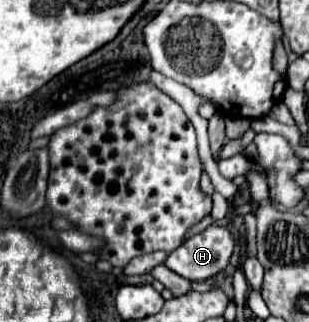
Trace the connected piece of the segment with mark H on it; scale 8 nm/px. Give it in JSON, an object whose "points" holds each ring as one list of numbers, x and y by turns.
{"points":[[208,227,172,251,164,265,190,281,204,281,228,265,232,251,232,233,226,227]]}

